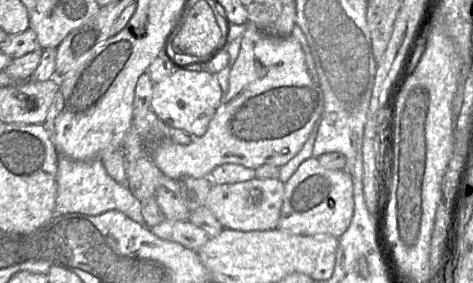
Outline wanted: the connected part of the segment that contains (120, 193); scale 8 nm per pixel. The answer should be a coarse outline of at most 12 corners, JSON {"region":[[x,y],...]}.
{"region":[[58,153],[55,214],[117,210],[146,226],[140,201],[98,158]]}

